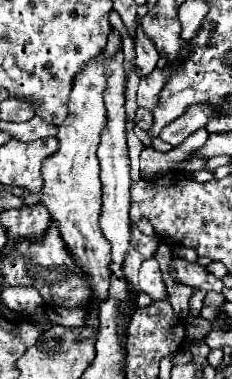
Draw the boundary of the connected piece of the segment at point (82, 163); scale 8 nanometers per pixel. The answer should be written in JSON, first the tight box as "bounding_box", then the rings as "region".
{"bounding_box":[41,28,123,338],"region":[[[113,28],[107,40],[107,46],[75,74],[71,98],[69,98],[69,114],[57,132],[59,150],[43,162],[45,182],[43,182],[41,202],[51,212],[51,218],[59,224],[59,230],[67,248],[71,250],[77,264],[83,264],[83,270],[91,278],[91,286],[95,290],[95,300],[93,300],[93,306],[89,308],[87,324],[81,332],[83,338],[93,336],[95,328],[99,328],[97,306],[107,296],[107,290],[109,290],[109,280],[107,280],[109,242],[99,228],[99,214],[101,214],[103,202],[101,202],[101,178],[99,178],[101,168],[99,168],[97,148],[101,142],[101,132],[107,126],[107,108],[103,102],[103,96],[107,90],[107,64],[119,54],[121,44],[123,44],[123,38],[119,30]]]}

